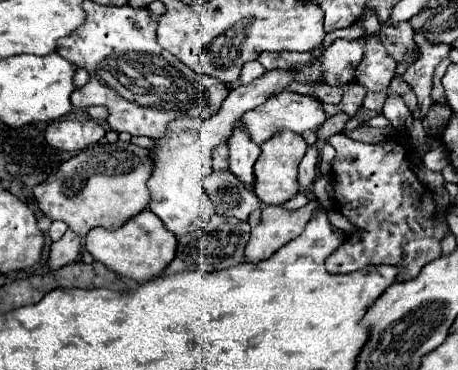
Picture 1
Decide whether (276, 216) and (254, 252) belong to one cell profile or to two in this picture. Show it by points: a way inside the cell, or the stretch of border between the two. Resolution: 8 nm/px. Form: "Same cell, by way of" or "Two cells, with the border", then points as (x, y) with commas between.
Same cell, by way of (266, 232)

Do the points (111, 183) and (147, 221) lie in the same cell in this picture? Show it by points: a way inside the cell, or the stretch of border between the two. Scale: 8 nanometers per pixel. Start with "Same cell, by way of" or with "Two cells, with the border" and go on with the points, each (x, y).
Two cells, with the border (83, 238), (93, 228), (105, 228), (105, 230), (118, 229), (128, 219), (134, 218), (140, 211), (147, 208)

